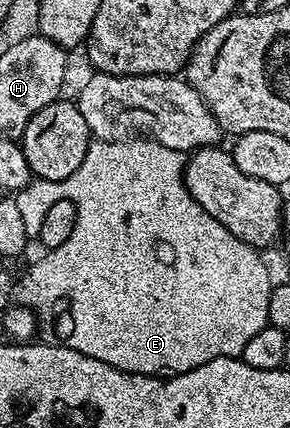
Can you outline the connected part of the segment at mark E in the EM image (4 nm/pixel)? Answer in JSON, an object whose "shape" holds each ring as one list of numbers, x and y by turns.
{"shape":[[133,136,130,142,120,141,90,141,87,156,83,156,83,164,67,176,62,182,34,181,31,190,37,194,49,194,52,190,57,198,70,198,77,209,75,228,59,248,42,253,42,258,22,276,17,282,16,301,32,310,38,323,53,334,58,343,75,352,83,352,83,356,91,356,91,360,103,360,103,364,111,364,123,372,132,374,160,375,168,372,170,375,182,374,191,368,199,368,199,364,207,364,207,360,216,358,240,358,243,348,247,348,251,336,269,325,267,304,273,291,274,279,269,279,269,270,261,259,262,251,256,246,249,246,241,238,236,238,224,221,218,220,208,210,193,198,192,192,185,186,184,173,187,158,182,151,160,146,149,136]]}

